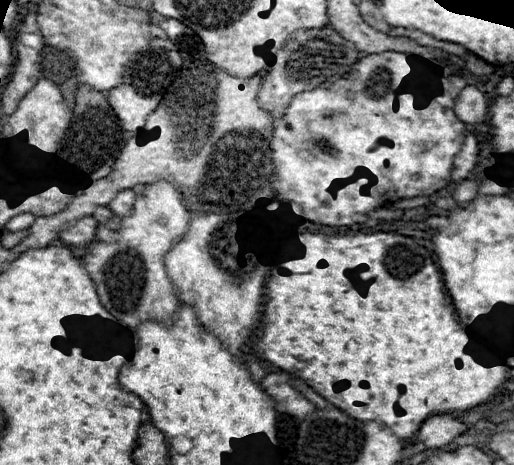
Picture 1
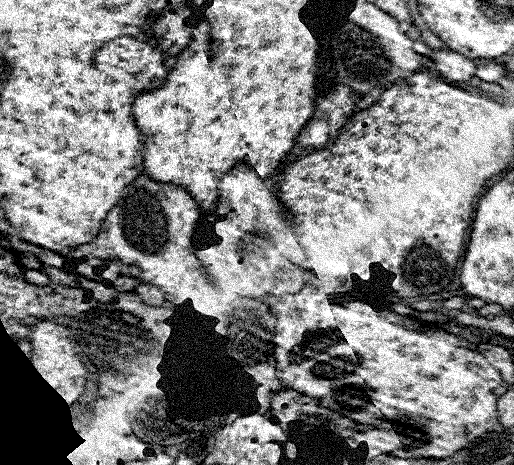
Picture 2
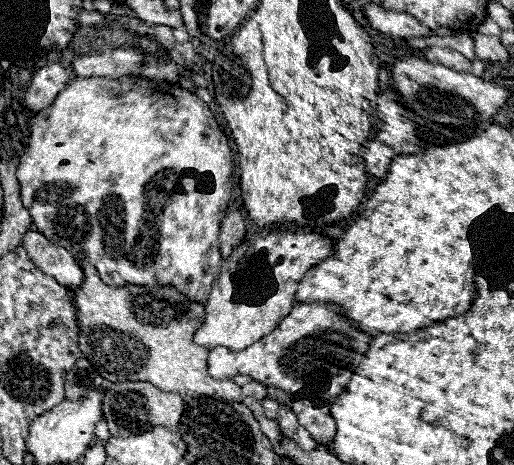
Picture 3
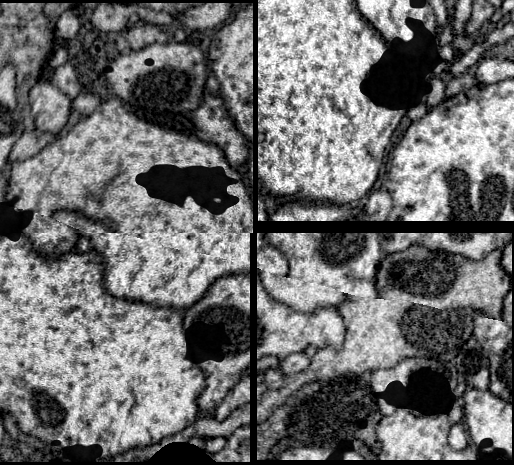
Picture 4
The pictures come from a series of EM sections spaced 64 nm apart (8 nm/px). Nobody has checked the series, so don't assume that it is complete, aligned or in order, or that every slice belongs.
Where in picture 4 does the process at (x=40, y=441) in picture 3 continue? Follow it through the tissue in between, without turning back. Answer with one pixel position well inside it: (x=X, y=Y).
(x=497, y=427)

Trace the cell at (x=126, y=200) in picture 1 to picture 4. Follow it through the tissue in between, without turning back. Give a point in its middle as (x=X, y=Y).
(x=294, y=363)

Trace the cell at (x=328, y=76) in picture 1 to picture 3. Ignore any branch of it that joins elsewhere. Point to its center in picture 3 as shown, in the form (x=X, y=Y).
(x=51, y=260)

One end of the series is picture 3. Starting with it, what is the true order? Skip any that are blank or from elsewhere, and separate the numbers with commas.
3, 4, 2, 1

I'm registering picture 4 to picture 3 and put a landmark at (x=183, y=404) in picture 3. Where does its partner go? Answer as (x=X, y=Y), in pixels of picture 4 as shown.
(x=373, y=383)

